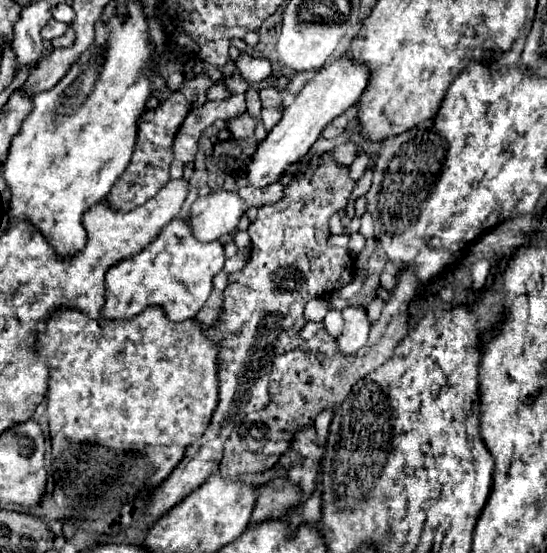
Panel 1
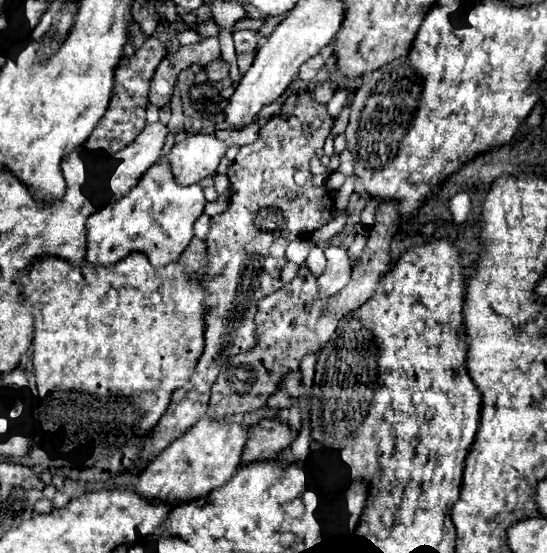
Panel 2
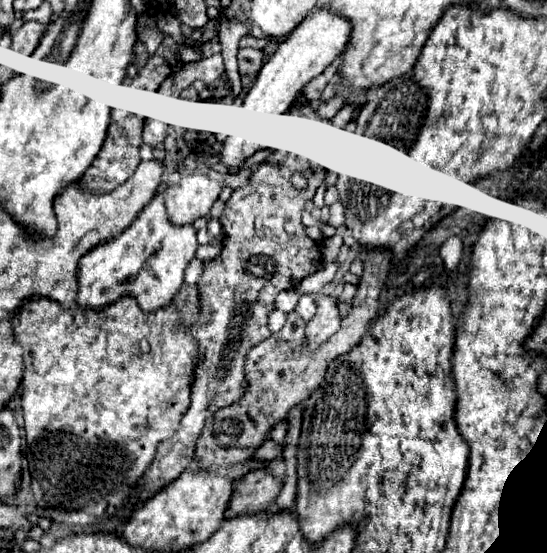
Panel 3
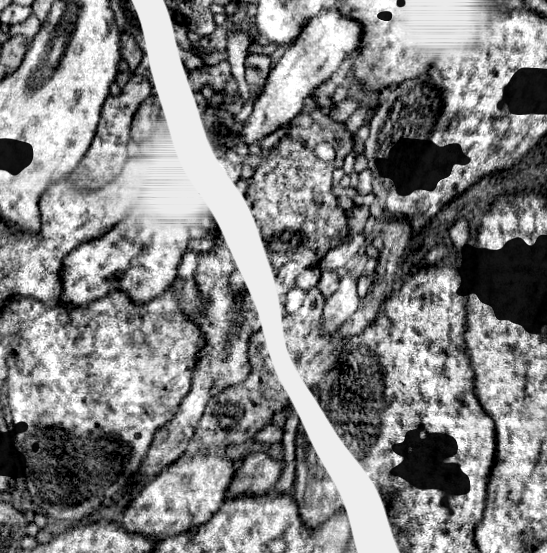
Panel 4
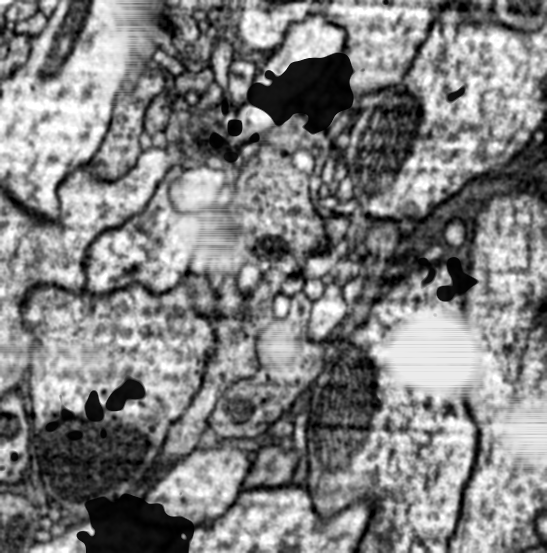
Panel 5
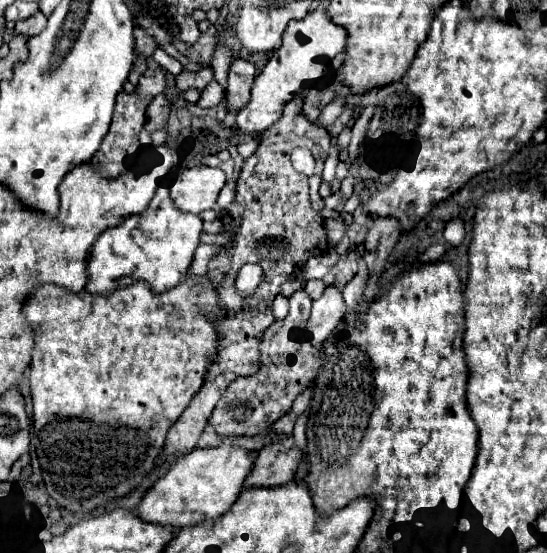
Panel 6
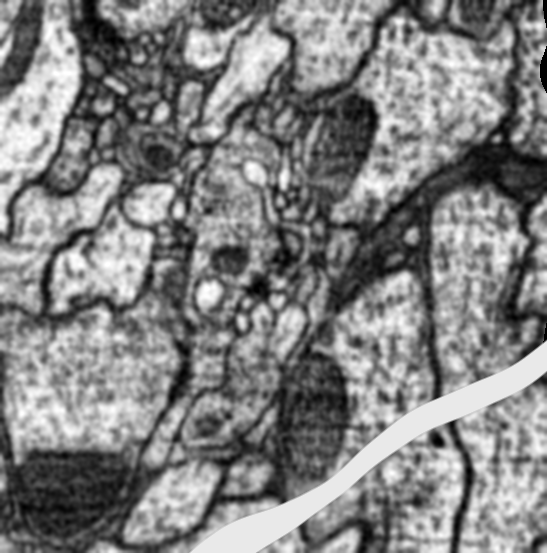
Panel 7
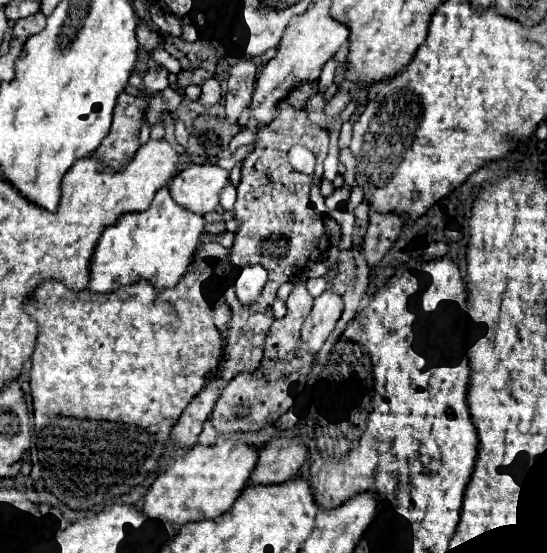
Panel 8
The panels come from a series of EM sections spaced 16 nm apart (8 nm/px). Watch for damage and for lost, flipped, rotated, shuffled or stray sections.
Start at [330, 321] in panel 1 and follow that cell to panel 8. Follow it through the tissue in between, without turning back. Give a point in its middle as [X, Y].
[316, 287]

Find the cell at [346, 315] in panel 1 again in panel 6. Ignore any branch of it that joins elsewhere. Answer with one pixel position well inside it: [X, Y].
[328, 312]

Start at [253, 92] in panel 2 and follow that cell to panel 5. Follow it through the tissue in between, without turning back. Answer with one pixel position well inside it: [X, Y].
[310, 46]

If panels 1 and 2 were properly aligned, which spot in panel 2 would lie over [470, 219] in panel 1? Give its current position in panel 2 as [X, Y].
[448, 154]

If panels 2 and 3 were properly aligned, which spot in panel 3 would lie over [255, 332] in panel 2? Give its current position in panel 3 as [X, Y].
[241, 384]

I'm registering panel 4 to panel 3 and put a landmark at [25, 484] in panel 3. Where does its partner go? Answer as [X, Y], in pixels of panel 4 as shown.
[19, 482]

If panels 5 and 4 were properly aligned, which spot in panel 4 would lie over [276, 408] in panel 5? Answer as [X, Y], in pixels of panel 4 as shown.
[267, 412]

